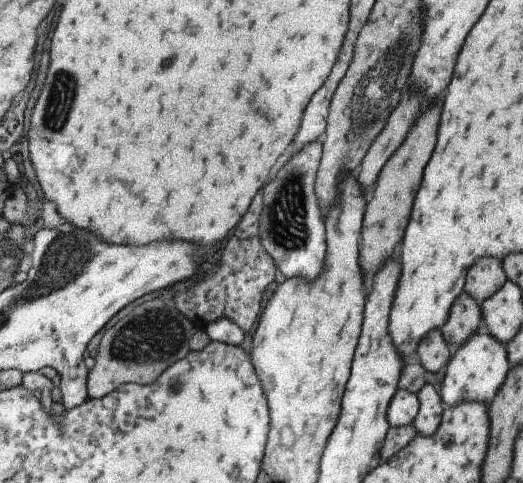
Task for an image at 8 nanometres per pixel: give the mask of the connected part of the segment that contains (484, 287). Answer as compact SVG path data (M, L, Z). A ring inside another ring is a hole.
M479 258L467 270L465 290L469 292L469 296L473 300L480 304L482 300L496 293L506 279L499 260L495 260L495 258Z

